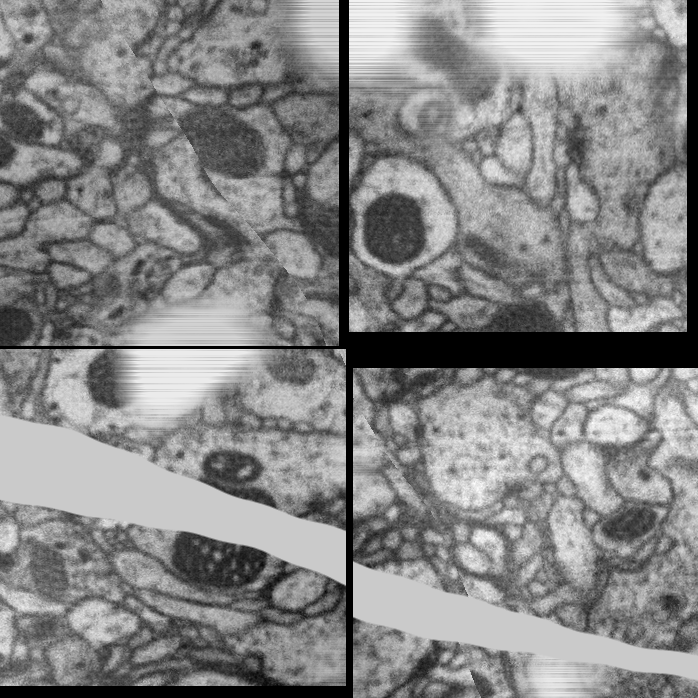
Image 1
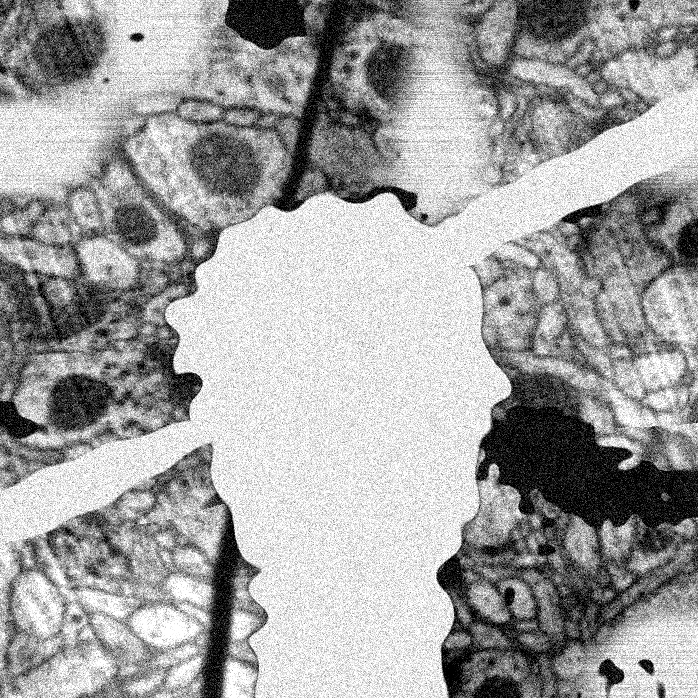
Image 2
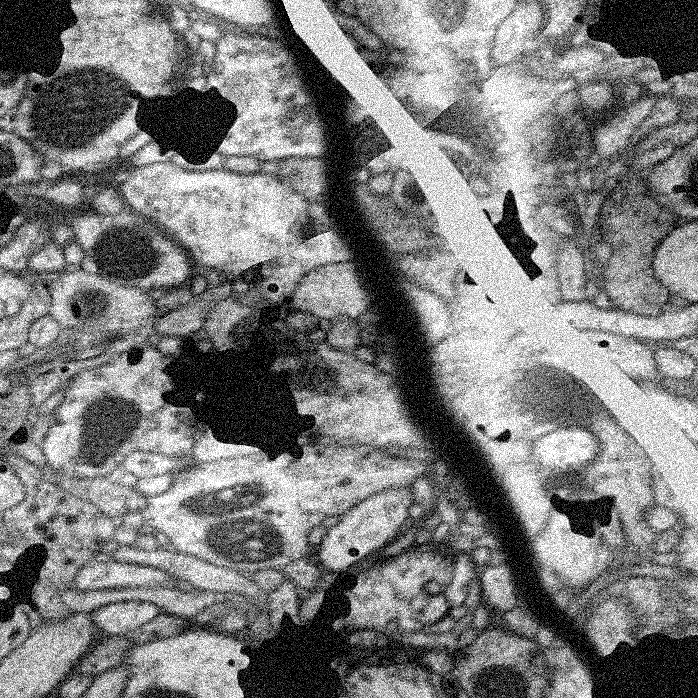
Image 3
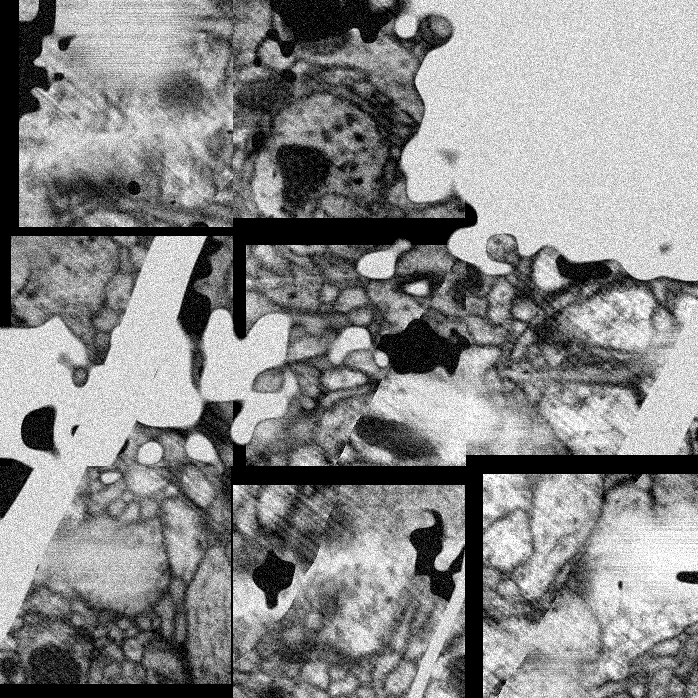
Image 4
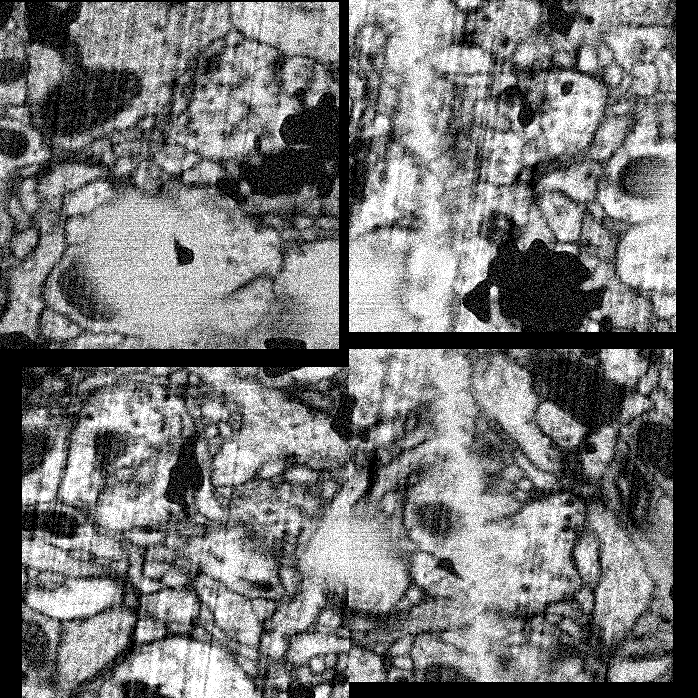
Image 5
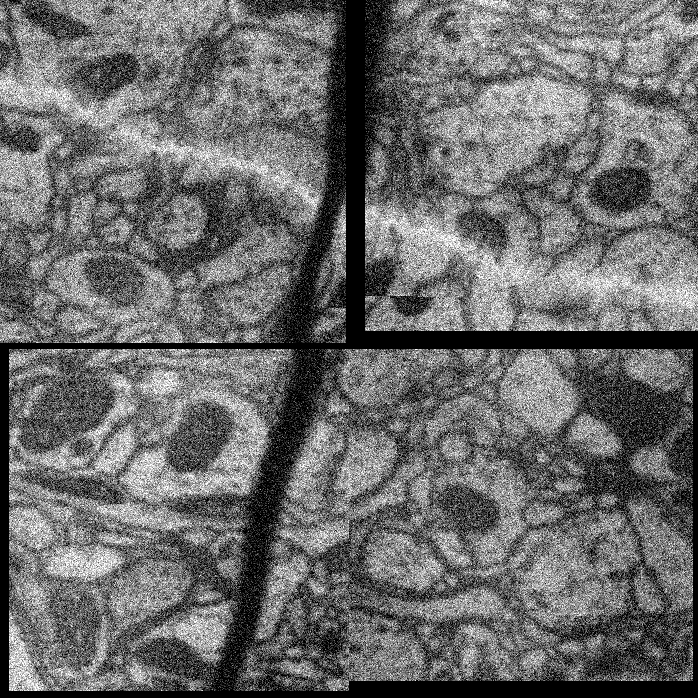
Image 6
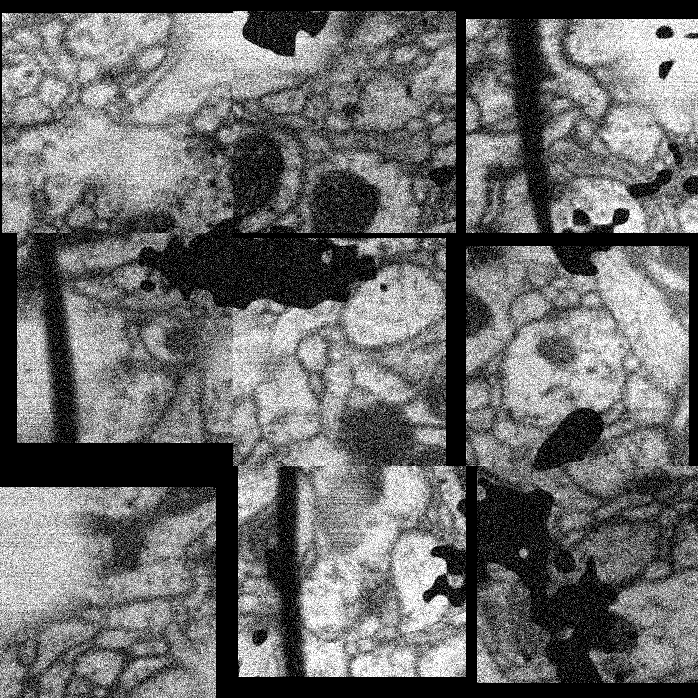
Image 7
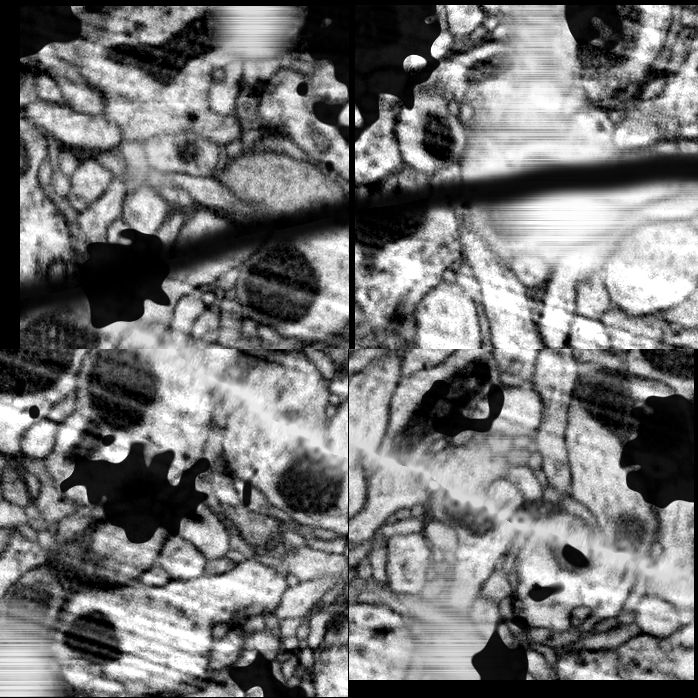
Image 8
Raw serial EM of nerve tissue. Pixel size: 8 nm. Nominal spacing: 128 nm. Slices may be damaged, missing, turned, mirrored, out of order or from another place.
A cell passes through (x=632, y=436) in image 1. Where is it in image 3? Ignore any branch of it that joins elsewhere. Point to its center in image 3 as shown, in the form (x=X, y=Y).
(x=568, y=451)

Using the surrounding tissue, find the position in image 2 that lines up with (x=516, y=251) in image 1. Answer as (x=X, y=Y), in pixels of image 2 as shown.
(x=518, y=315)

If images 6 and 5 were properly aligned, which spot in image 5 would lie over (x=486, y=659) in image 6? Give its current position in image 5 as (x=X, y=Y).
(x=444, y=674)

